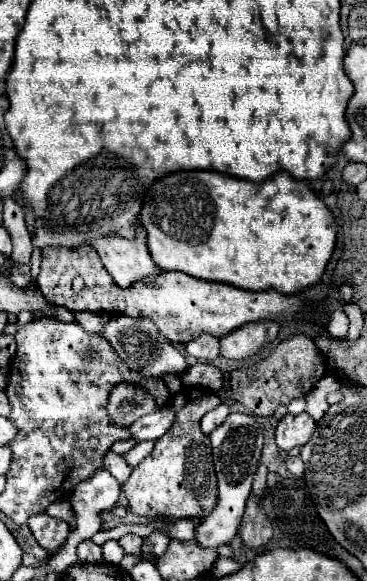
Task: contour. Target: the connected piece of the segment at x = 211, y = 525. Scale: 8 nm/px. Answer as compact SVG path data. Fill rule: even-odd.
M234 411L208 437L210 437L212 453L214 453L216 475L218 475L218 507L202 523L196 525L194 541L200 547L218 549L222 545L228 545L238 531L238 525L240 525L240 519L244 513L244 505L246 505L246 499L252 489L252 477L260 463L264 435L252 415Z

